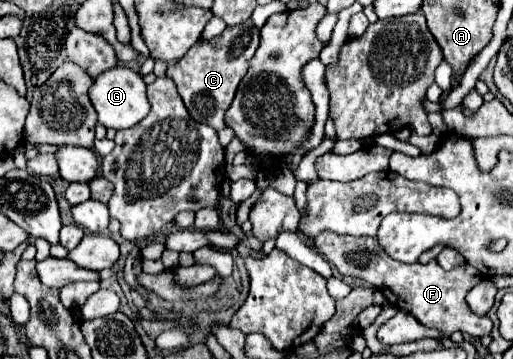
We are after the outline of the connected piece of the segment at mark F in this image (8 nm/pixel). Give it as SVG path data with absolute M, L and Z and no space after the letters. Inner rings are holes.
M322 232L314 238L314 248L328 260L342 276L358 278L366 284L372 284L376 290L380 290L388 304L392 304L398 310L404 310L418 318L428 328L438 328L446 336L460 330L470 336L486 336L492 330L492 320L476 316L468 302L466 294L480 282L480 274L472 268L462 264L456 270L444 270L436 260L428 264L406 264L400 260L394 260L386 254L386 250L378 244L378 238L372 236L340 236L334 232Z

